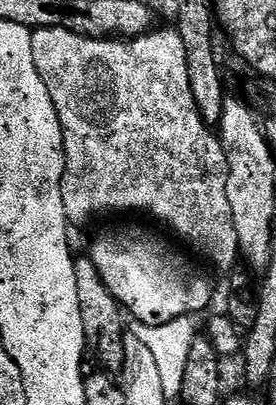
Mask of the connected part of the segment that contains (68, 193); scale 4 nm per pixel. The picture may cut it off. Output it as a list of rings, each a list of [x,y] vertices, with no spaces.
[[[40,28],[32,33],[32,60],[36,60],[36,72],[40,72],[48,96],[52,96],[64,140],[66,220],[71,227],[82,226],[101,214],[139,210],[171,226],[216,269],[230,272],[239,264],[240,253],[232,204],[228,204],[228,160],[222,139],[201,118],[193,100],[184,41],[177,29],[160,30],[129,40],[85,38],[64,28]]]

